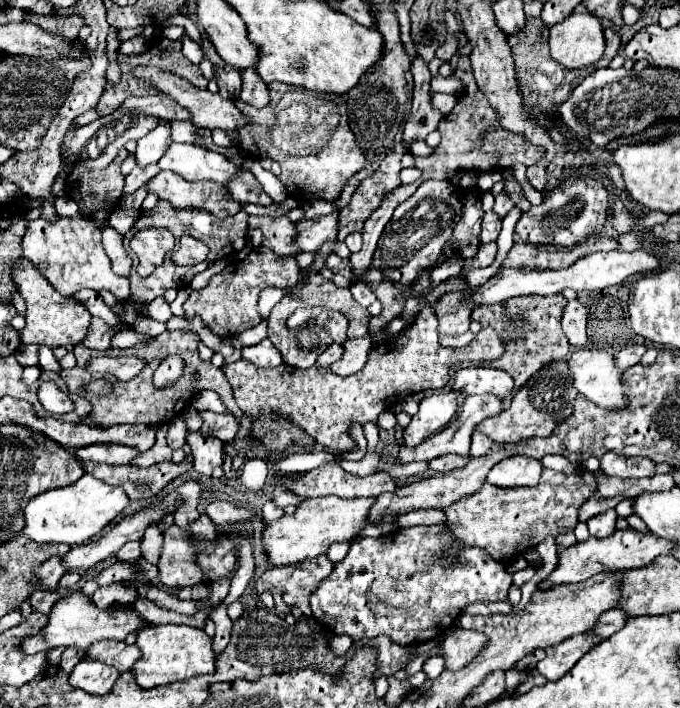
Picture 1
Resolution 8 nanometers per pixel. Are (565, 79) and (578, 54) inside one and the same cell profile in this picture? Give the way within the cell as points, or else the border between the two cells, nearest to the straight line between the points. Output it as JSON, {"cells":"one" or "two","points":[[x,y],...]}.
{"cells":"two","points":[[550,27],[548,45],[550,46],[551,56],[567,70],[581,69],[593,65],[601,59],[606,48],[604,29]]}

